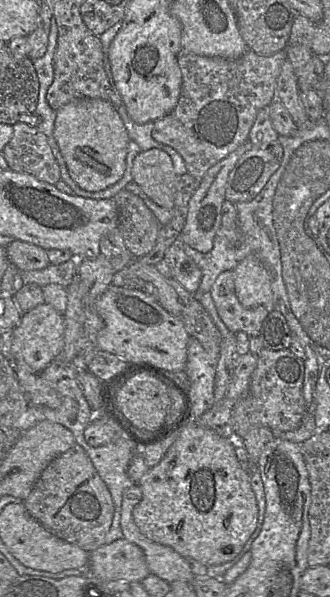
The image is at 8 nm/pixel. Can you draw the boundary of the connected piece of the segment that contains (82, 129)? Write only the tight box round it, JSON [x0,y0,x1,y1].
[53,98,130,192]

